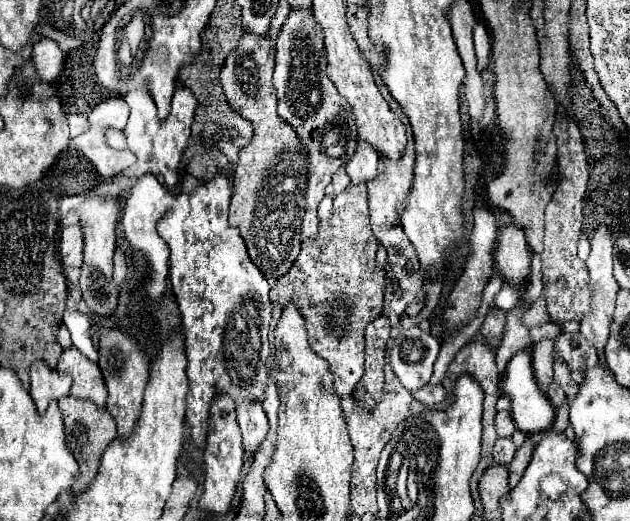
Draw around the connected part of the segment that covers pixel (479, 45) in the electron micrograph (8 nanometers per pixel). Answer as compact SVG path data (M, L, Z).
M475 24L473 42L475 42L475 52L477 52L477 68L479 72L483 72L489 66L489 56L491 56L491 40L483 24Z

